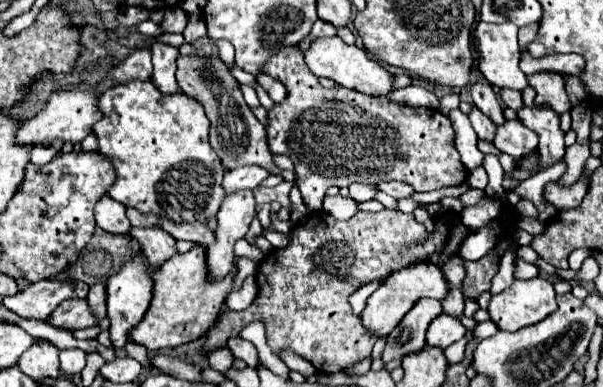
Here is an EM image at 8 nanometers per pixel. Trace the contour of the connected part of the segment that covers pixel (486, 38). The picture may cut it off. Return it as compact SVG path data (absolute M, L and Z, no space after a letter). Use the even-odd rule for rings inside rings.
M479 22L475 28L475 48L479 52L479 66L477 70L489 84L497 88L513 88L523 90L527 86L527 78L519 68L519 44L517 44L517 26L503 22L503 24L487 24Z

